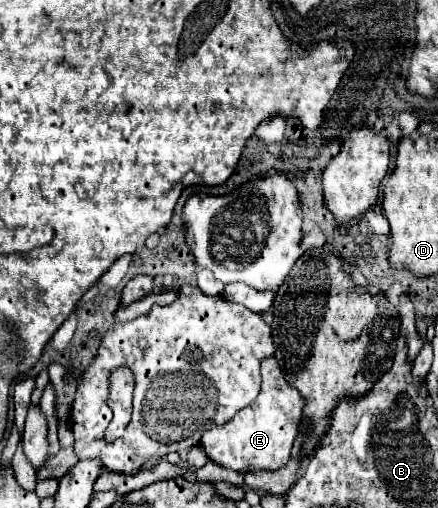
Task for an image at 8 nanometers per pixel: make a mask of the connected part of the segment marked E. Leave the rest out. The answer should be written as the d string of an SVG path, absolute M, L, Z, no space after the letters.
M274 357L260 363L262 387L260 395L251 404L240 410L228 425L220 425L204 433L200 445L210 461L234 469L238 473L248 471L276 471L288 463L294 439L300 431L302 405L304 399L300 393L290 387L284 379L284 373Z

